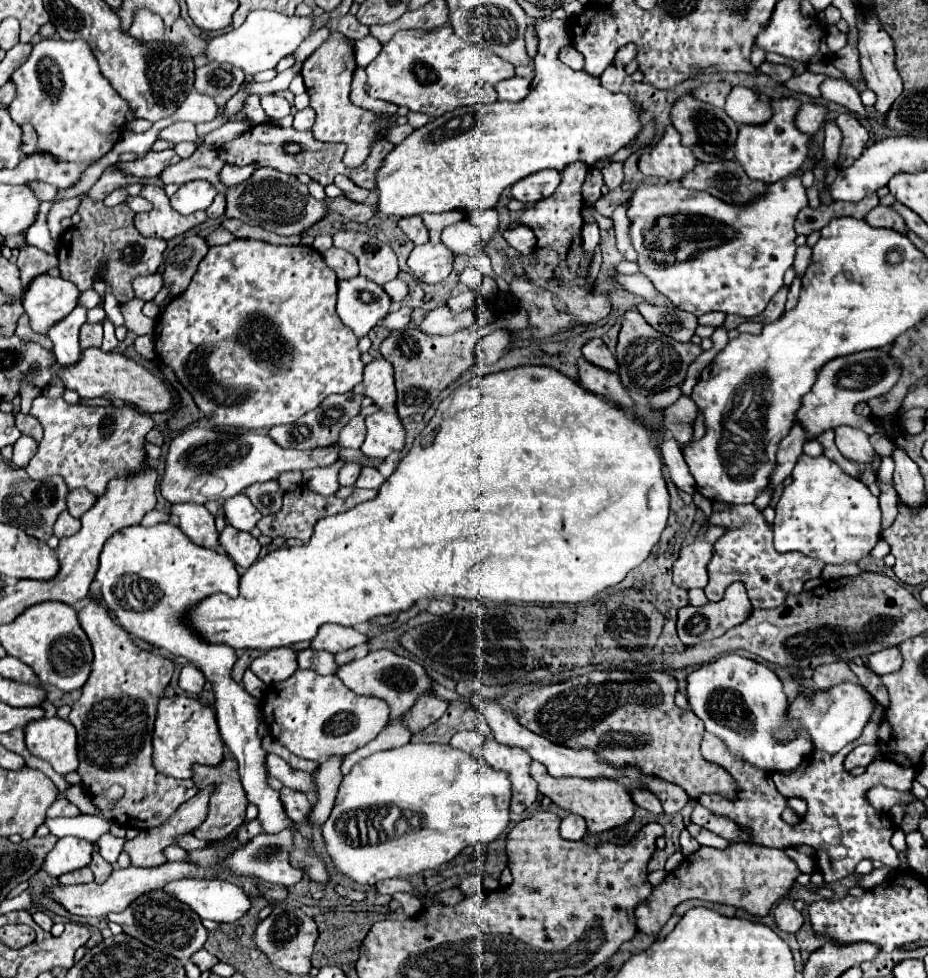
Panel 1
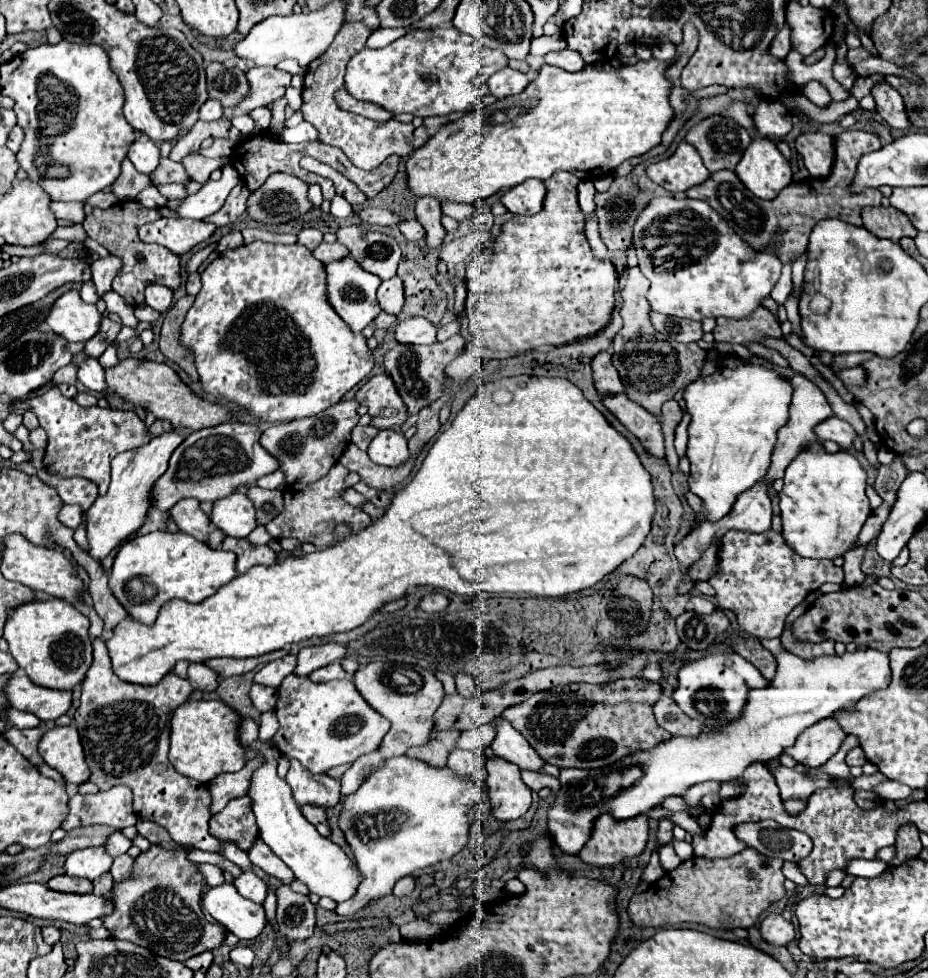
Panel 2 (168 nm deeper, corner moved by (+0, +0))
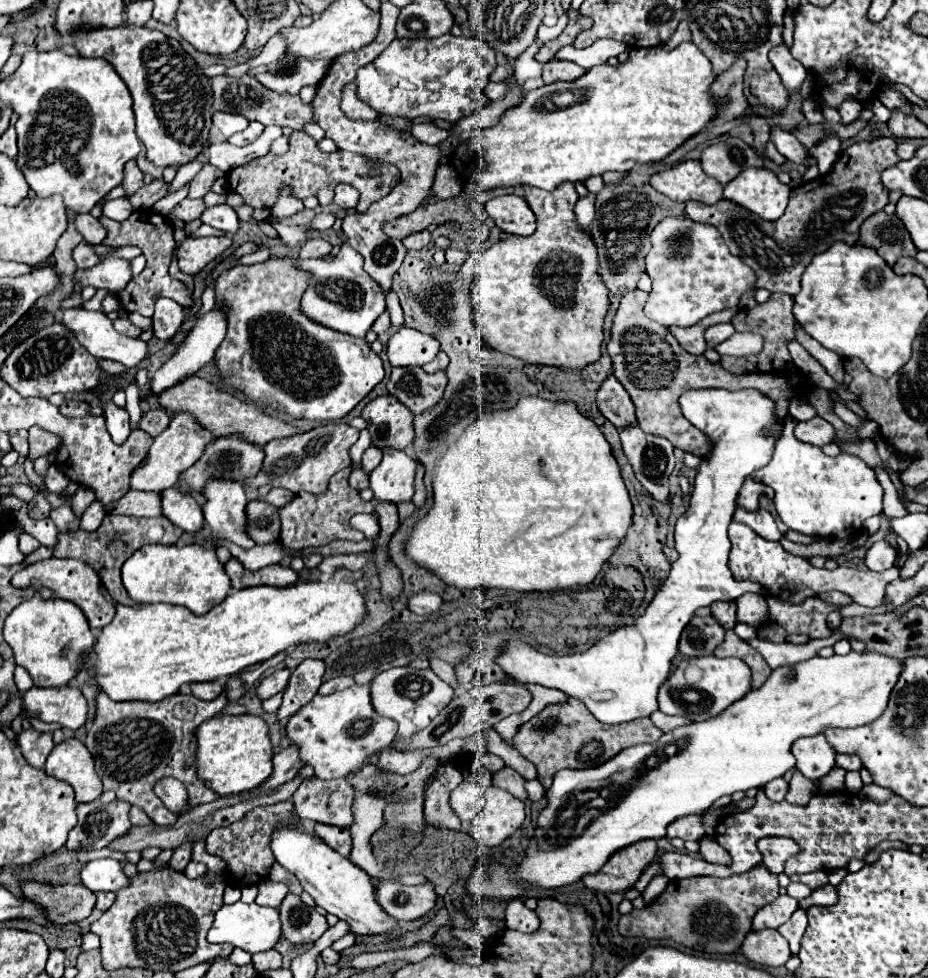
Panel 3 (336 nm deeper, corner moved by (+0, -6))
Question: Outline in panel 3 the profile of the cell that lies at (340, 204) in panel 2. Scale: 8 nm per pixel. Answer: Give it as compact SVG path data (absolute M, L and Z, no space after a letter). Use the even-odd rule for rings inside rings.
M337 217L334 224L336 235L342 239L342 247L336 257L324 257L324 259L300 259L298 257L294 261L294 267L310 273L308 287L300 301L300 311L308 319L328 329L334 329L334 331L340 331L352 337L364 337L366 331L372 327L372 323L386 309L386 303L384 303L384 295L378 283L372 281L372 277L362 269L362 257L348 245L346 235L342 231L342 221L343 218Z

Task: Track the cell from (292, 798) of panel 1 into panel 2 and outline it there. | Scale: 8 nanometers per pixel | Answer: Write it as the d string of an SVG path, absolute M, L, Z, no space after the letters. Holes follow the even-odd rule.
M302 805L302 815L318 829L320 835L328 837L330 835L330 829L326 827L326 811L324 807L314 807L314 805Z

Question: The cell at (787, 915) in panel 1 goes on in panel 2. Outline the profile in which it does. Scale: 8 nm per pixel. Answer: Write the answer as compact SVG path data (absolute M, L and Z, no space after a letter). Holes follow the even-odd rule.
M780 913L768 915L760 925L760 933L766 941L770 941L774 945L788 945L796 937L794 923L786 921Z

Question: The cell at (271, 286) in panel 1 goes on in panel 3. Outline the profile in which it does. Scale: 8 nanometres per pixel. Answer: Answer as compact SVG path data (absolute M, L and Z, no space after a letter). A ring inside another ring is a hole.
M268 259L250 267L238 265L222 273L216 283L216 307L228 311L228 335L216 351L216 363L224 381L254 401L286 411L296 419L336 421L348 415L384 379L384 367L364 339L320 327L300 313L298 307L306 283L308 275L294 267L294 259Z

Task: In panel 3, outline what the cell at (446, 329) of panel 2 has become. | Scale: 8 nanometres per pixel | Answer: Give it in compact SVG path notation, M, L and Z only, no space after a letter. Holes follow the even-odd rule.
M440 351L440 353L436 355L436 359L434 359L432 363L428 363L428 365L424 365L424 371L426 371L426 373L436 373L436 371L446 371L446 367L448 367L448 363L450 363L450 359L448 359L448 355L446 355L444 351Z

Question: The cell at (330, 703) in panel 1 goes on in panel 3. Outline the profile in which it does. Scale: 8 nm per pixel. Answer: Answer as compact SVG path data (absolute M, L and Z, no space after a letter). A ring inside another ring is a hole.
M354 685L334 695L314 695L314 699L298 709L286 725L286 737L300 747L300 757L312 765L316 777L338 779L362 767L364 759L388 747L396 737L396 721L374 711L370 685Z

